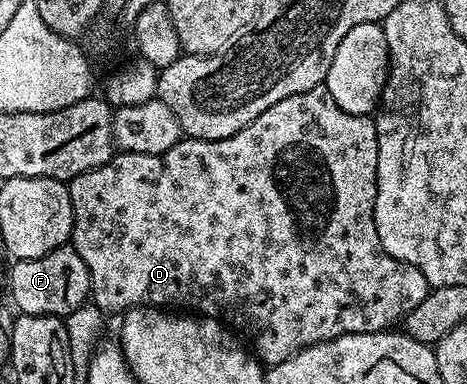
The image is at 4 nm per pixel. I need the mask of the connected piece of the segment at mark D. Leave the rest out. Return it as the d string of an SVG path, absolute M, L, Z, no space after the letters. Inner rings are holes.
M326 87L301 91L297 95L289 95L289 99L281 99L281 103L273 103L273 107L261 111L261 115L257 115L257 119L253 119L248 125L241 127L241 131L237 131L225 139L217 139L216 141L180 139L173 147L169 147L169 151L158 153L157 155L116 152L111 160L105 162L101 167L90 169L73 178L69 182L69 188L71 191L71 202L73 203L73 231L71 232L70 244L77 251L77 255L81 255L81 259L85 259L85 267L89 271L89 279L91 280L89 297L103 314L111 315L111 313L116 313L116 315L122 315L128 309L137 305L150 305L152 307L179 307L175 305L188 305L191 308L188 310L194 311L196 314L205 317L214 317L222 321L224 325L230 327L236 334L242 335L245 341L245 336L247 336L248 342L246 341L246 344L253 350L254 356L258 357L260 362L267 367L289 359L294 353L301 352L306 345L316 345L322 341L337 339L341 335L349 335L350 333L381 333L390 330L392 327L398 326L395 325L398 321L400 324L400 322L406 319L409 311L413 311L413 307L417 307L417 303L421 303L421 299L425 299L425 295L429 292L425 275L421 275L421 271L417 271L417 267L413 267L401 259L393 259L393 255L389 255L389 251L385 251L385 247L381 247L381 239L377 235L377 227L375 226L377 131L375 130L374 120L370 116L362 117L361 115L353 115L349 111L341 111L341 107L337 107L337 103L333 103L333 95L329 95Z

